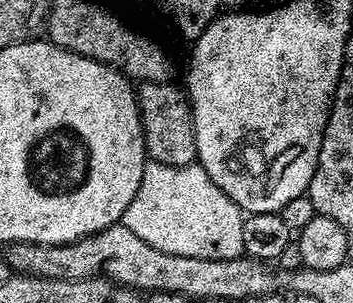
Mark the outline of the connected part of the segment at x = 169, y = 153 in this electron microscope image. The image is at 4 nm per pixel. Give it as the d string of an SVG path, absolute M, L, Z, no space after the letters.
M142 83L137 86L138 110L144 131L146 156L168 167L184 167L195 164L198 152L194 138L194 118L190 115L189 100L174 83Z

